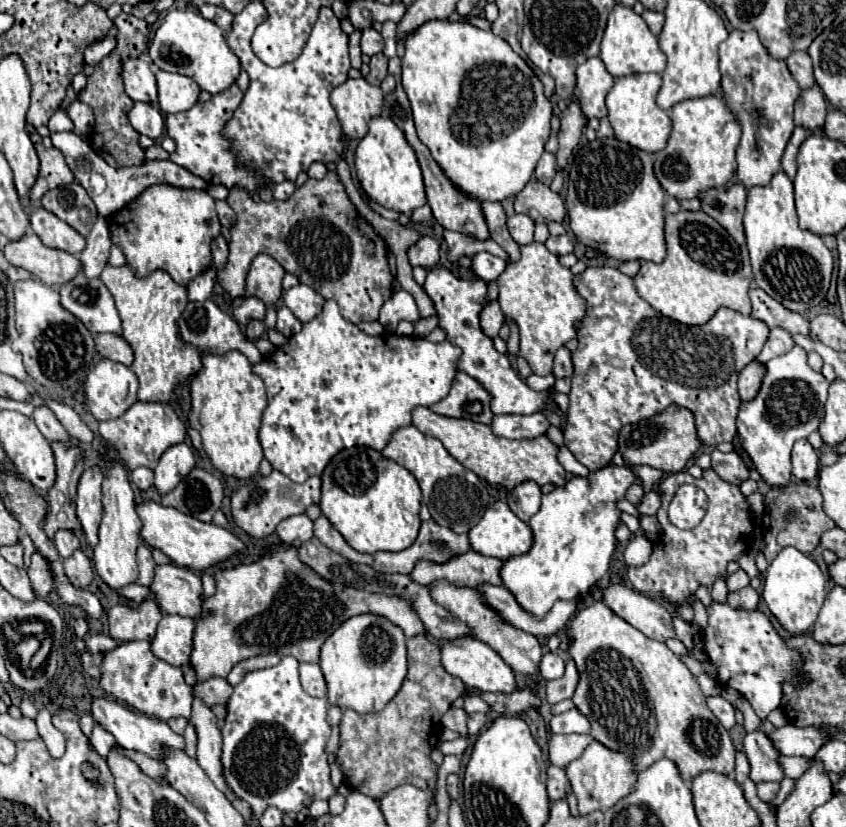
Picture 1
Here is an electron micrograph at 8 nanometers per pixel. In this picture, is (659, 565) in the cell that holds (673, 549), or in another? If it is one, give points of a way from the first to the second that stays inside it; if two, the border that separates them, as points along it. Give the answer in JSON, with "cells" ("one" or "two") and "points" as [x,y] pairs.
{"cells":"one","points":[[667,557]]}

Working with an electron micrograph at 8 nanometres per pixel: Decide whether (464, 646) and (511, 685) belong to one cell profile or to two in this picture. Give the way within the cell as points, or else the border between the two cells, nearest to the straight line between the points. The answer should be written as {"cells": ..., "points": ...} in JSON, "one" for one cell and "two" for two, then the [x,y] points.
{"cells":"one","points":[[498,661]]}

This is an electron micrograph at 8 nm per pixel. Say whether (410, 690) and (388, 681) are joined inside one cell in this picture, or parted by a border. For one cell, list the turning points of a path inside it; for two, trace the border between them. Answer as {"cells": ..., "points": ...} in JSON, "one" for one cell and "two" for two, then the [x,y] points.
{"cells":"two","points":[[342,710],[352,709],[357,711],[357,713],[367,714],[382,711],[387,706],[387,703],[399,692],[408,671],[406,638]]}

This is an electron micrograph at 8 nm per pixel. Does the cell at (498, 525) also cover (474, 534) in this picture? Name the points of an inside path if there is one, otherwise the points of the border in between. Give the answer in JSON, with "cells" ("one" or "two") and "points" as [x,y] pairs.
{"cells":"one","points":[[474,533]]}

